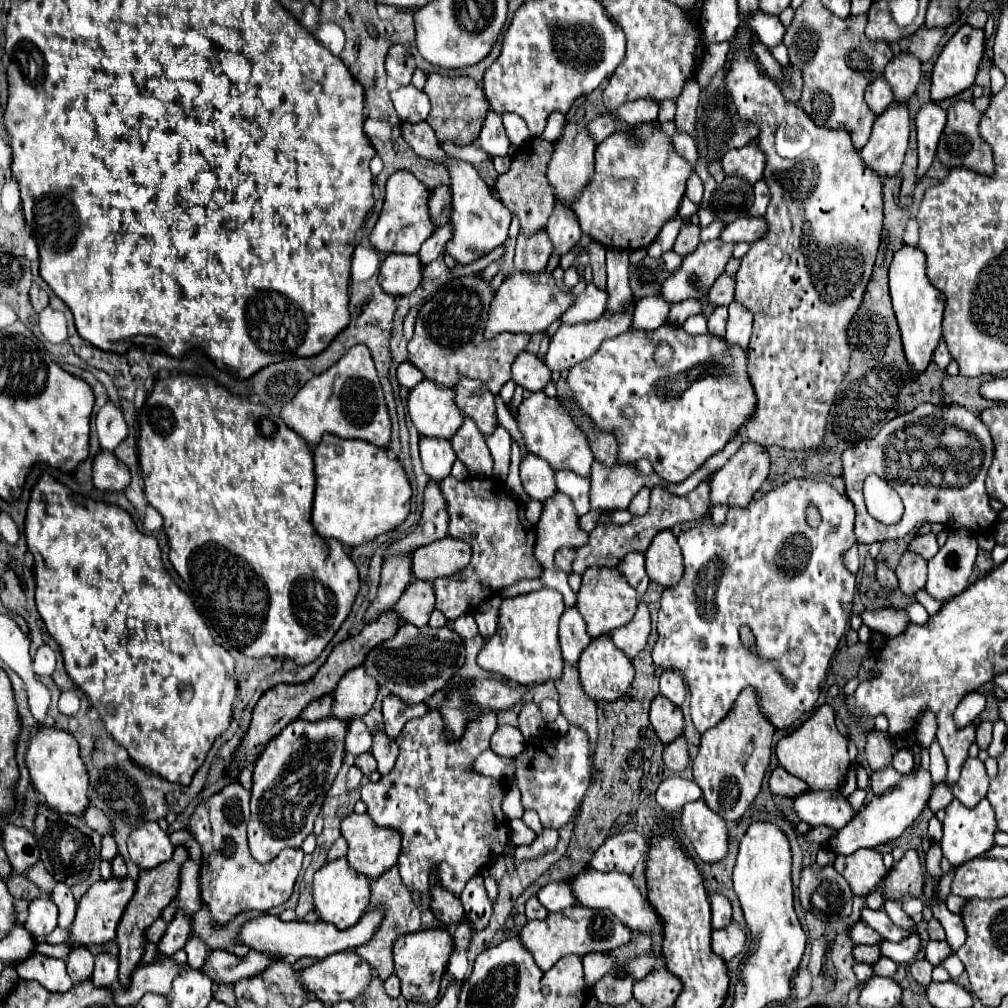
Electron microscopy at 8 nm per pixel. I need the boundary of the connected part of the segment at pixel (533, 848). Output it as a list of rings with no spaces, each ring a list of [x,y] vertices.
[[[543,826],[543,832],[535,838],[535,842],[533,842],[531,846],[527,846],[527,848],[517,846],[517,850],[515,850],[515,862],[517,862],[517,860],[523,860],[523,858],[539,856],[539,854],[543,854],[545,850],[553,850],[555,844],[557,844],[557,838],[559,838],[559,834],[557,834],[555,828]]]

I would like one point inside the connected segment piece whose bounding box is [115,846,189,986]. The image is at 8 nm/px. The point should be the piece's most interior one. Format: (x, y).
(156, 888)

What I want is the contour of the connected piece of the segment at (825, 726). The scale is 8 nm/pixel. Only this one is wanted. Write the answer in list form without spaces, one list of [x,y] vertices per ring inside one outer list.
[[[823,704],[793,734],[779,740],[777,760],[789,774],[805,780],[811,790],[833,790],[835,792],[843,786],[847,770],[849,770],[847,740],[839,734],[835,726],[835,714],[833,714],[831,704]]]

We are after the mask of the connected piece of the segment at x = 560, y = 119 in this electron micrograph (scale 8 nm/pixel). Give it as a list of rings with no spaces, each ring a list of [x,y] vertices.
[[[553,112],[547,120],[547,126],[545,126],[545,132],[543,132],[543,138],[545,140],[551,140],[555,142],[559,136],[561,136],[561,130],[565,126],[565,114],[559,114],[559,112]]]

